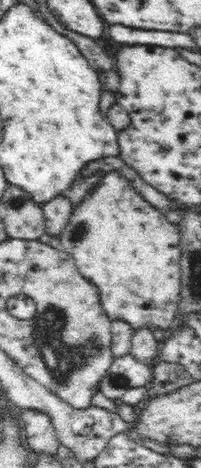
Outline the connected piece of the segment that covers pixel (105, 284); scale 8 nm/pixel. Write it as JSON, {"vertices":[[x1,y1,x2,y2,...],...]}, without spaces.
{"vertices":[[117,171,105,174,73,209,59,238,61,249,74,259,79,273,97,286,101,306,110,320,126,321,134,330,147,327,170,332,173,329,180,303,182,274,179,227,139,195,123,175]]}

